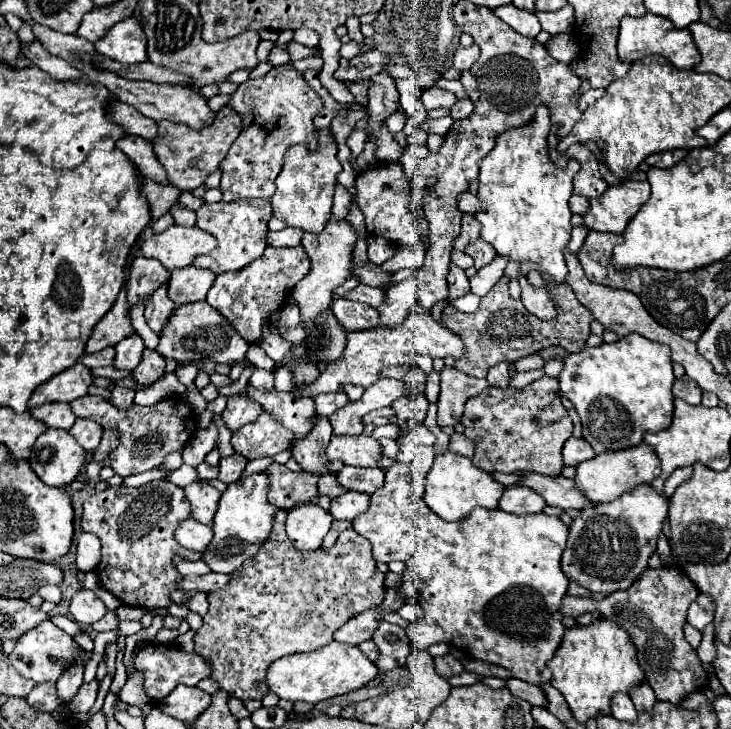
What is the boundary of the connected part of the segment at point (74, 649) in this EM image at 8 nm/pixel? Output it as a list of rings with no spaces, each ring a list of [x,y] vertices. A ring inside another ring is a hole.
[[[42,621],[36,629],[24,633],[24,635],[18,639],[14,651],[12,651],[8,657],[10,657],[12,667],[14,667],[22,677],[32,679],[32,681],[36,681],[36,683],[44,683],[44,681],[52,681],[52,683],[54,683],[54,681],[60,677],[60,673],[68,667],[68,661],[76,659],[78,655],[82,655],[84,661],[88,661],[88,659],[92,657],[92,653],[82,651],[82,649],[76,645],[76,641],[74,641],[70,635],[66,635],[62,629],[58,629],[52,621]]]

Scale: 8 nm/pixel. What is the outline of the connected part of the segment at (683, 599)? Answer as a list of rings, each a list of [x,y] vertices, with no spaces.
[[[670,565],[660,569],[646,569],[640,579],[636,579],[628,589],[606,595],[602,601],[594,601],[590,597],[572,597],[566,595],[560,603],[560,613],[564,617],[578,617],[582,613],[600,611],[602,617],[616,621],[620,627],[628,631],[636,649],[640,667],[646,673],[646,681],[654,689],[660,701],[670,701],[680,705],[680,701],[706,685],[706,673],[702,671],[702,663],[696,651],[686,643],[682,627],[686,623],[686,611],[690,603],[698,597],[696,585],[688,579],[682,567]]]

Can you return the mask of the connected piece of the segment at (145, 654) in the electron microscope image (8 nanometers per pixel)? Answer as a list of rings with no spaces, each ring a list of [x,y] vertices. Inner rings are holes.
[[[148,643],[146,647],[142,647],[134,661],[132,667],[136,671],[140,671],[144,675],[144,693],[154,699],[156,703],[160,703],[162,699],[166,699],[172,689],[176,685],[196,685],[200,679],[208,677],[208,661],[196,653],[184,653],[180,649],[174,649],[172,645],[162,645],[162,643]]]

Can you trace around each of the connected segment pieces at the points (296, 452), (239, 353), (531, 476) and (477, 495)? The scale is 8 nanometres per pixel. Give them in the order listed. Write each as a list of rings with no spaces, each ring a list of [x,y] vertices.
[[[316,415],[312,423],[314,423],[314,429],[306,437],[296,437],[292,441],[290,451],[292,451],[292,457],[304,467],[304,471],[326,475],[328,459],[324,457],[324,453],[330,443],[332,427],[328,423],[328,417],[320,417],[320,415]]]
[[[206,301],[180,305],[178,311],[170,317],[168,327],[164,327],[158,345],[160,355],[172,357],[178,363],[196,361],[196,359],[210,359],[214,363],[236,363],[236,361],[244,361],[246,351],[248,351],[248,341],[244,341],[230,325],[230,321],[224,315],[220,315],[216,309],[212,309]]]
[[[520,473],[520,477],[522,477],[520,483],[534,489],[536,493],[540,493],[550,507],[560,507],[564,511],[568,511],[568,509],[582,511],[584,507],[594,505],[576,487],[574,479],[566,479],[562,475],[560,477],[544,477],[538,473]]]
[[[446,451],[442,455],[436,455],[434,465],[426,475],[424,501],[444,521],[456,521],[456,519],[464,519],[474,507],[496,509],[502,493],[504,487],[498,481],[494,481],[490,473],[478,469],[470,459]]]

